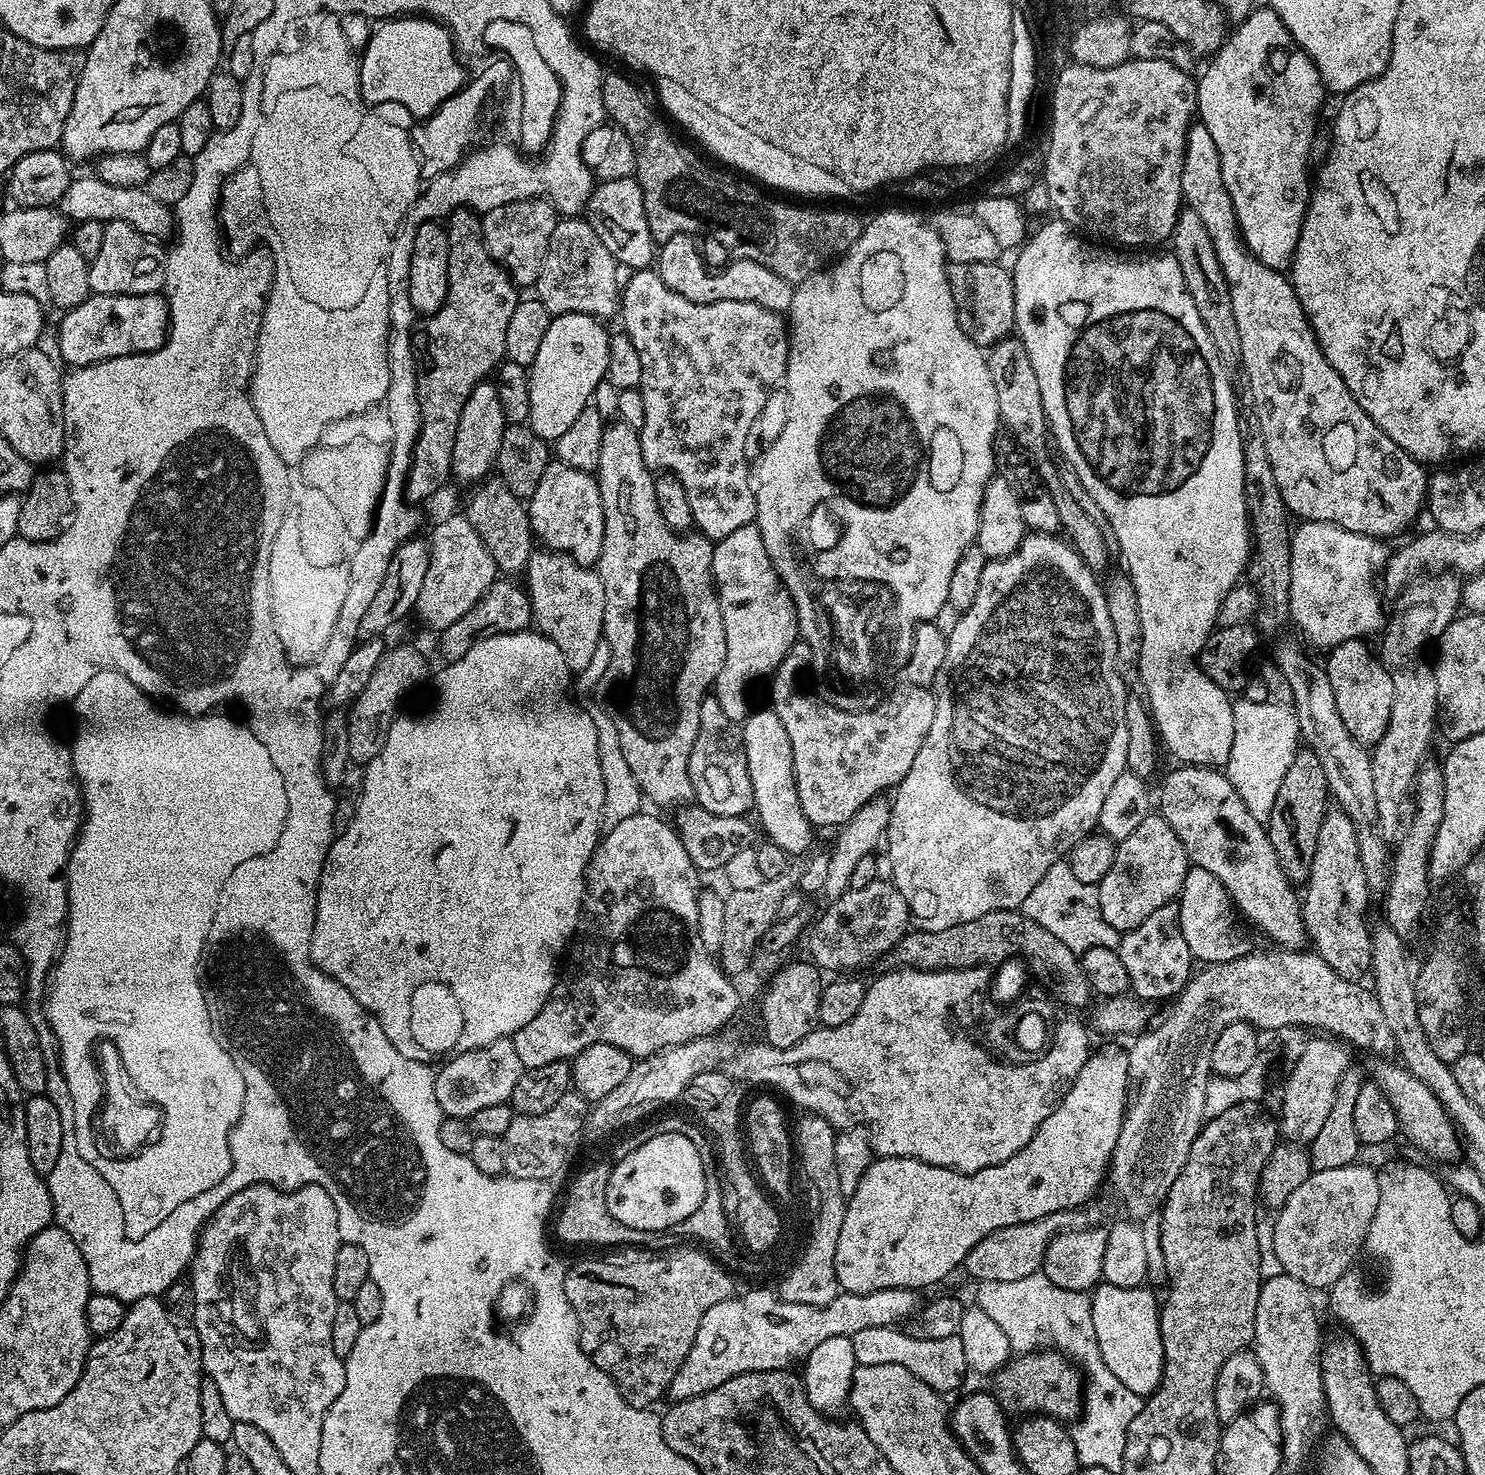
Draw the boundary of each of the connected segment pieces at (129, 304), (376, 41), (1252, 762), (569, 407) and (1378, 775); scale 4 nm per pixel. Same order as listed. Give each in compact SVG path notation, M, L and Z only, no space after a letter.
M89 294L78 306L67 309L60 320L60 356L72 368L84 368L99 360L143 356L145 352L157 352L168 339L170 321L168 301L163 295L122 294L121 296L97 296Z
M408 16L405 20L384 20L372 32L372 37L368 40L368 45L364 48L364 56L359 57L360 61L360 97L364 103L369 106L380 106L376 104L397 104L400 108L405 108L412 116L420 116L416 118L427 118L434 114L434 110L438 110L438 106L442 106L442 102L446 102L446 98L450 98L454 93L459 92L466 83L466 75L464 76L464 68L460 65L460 60L456 57L456 48L452 45L452 36L440 24L435 24L432 20L419 20L416 16Z
M1237 699L1232 705L1234 714L1234 746L1230 746L1230 758L1226 765L1228 781L1238 790L1246 810L1254 814L1254 818L1261 822L1267 821L1270 810L1274 806L1274 798L1278 794L1278 786L1282 786L1282 778L1298 750L1298 736L1295 715L1286 704L1262 702L1246 702Z
M562 314L552 316L542 338L538 355L528 368L530 382L530 414L527 425L538 438L554 442L574 423L574 418L589 407L593 392L608 375L609 329L604 329L595 316Z
M1428 574L1425 580L1409 583L1403 593L1404 609L1400 616L1391 617L1390 623L1379 637L1378 655L1386 666L1386 674L1394 678L1394 707L1390 709L1390 722L1386 734L1371 749L1374 770L1374 791L1381 821L1388 822L1399 812L1409 811L1414 796L1416 776L1425 763L1428 743L1438 728L1438 685L1430 659L1430 649L1443 631L1458 616L1461 607L1461 581L1452 574Z

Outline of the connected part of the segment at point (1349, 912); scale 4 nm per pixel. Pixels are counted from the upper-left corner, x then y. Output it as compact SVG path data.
M1329 810L1318 830L1314 862L1302 892L1302 915L1311 947L1327 962L1330 970L1347 980L1367 977L1372 966L1370 924L1364 921L1370 895L1363 862L1359 856L1354 822L1343 810Z

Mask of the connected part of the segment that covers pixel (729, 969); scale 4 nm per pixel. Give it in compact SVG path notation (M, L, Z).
M796 866L789 867L776 880L763 880L754 890L731 890L724 896L724 909L726 910L725 930L722 934L722 946L718 953L718 964L725 973L744 972L752 955L758 952L761 936L770 930L770 926L778 918L778 902L787 891L795 889L799 882L801 869Z

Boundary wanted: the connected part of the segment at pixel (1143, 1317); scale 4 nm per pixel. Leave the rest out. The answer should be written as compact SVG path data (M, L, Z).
M1104 1280L1090 1294L1095 1337L1106 1368L1134 1394L1145 1398L1155 1392L1164 1373L1164 1344L1154 1340L1160 1333L1160 1300L1148 1289L1116 1286Z

